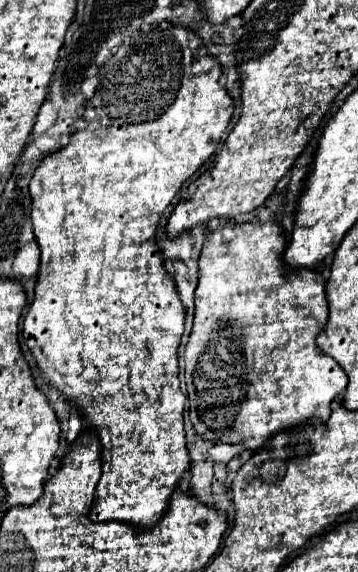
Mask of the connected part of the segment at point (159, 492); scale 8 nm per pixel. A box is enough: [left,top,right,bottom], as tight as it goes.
[23,23,233,527]

